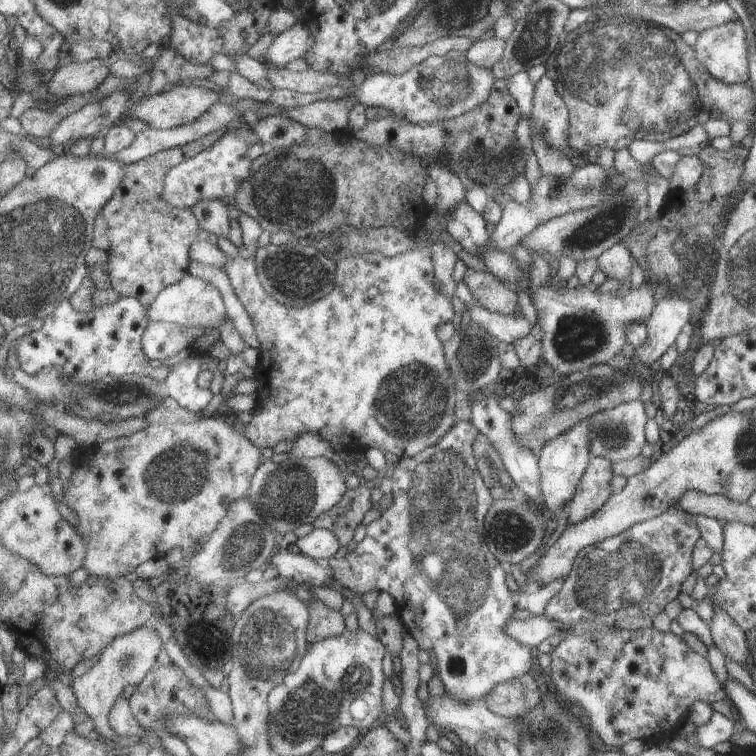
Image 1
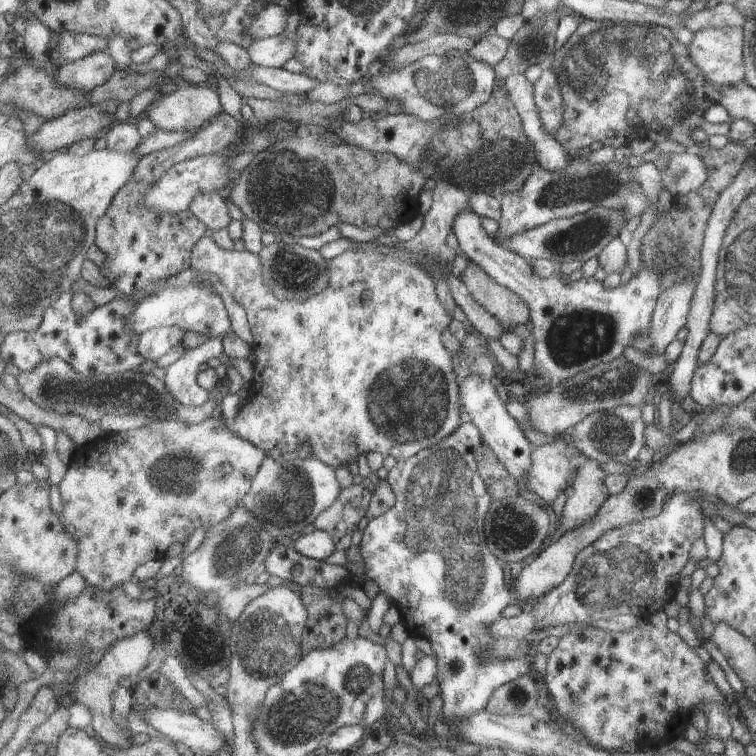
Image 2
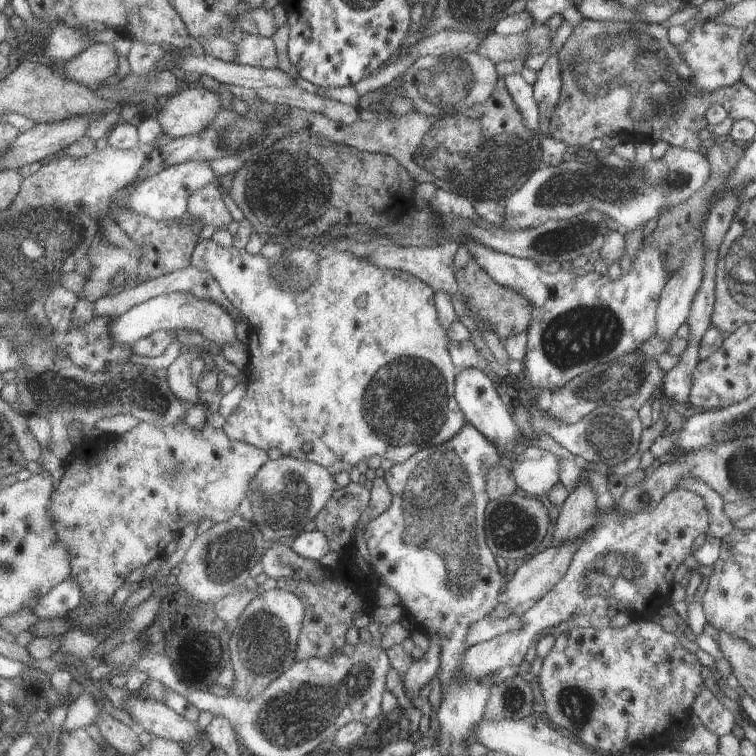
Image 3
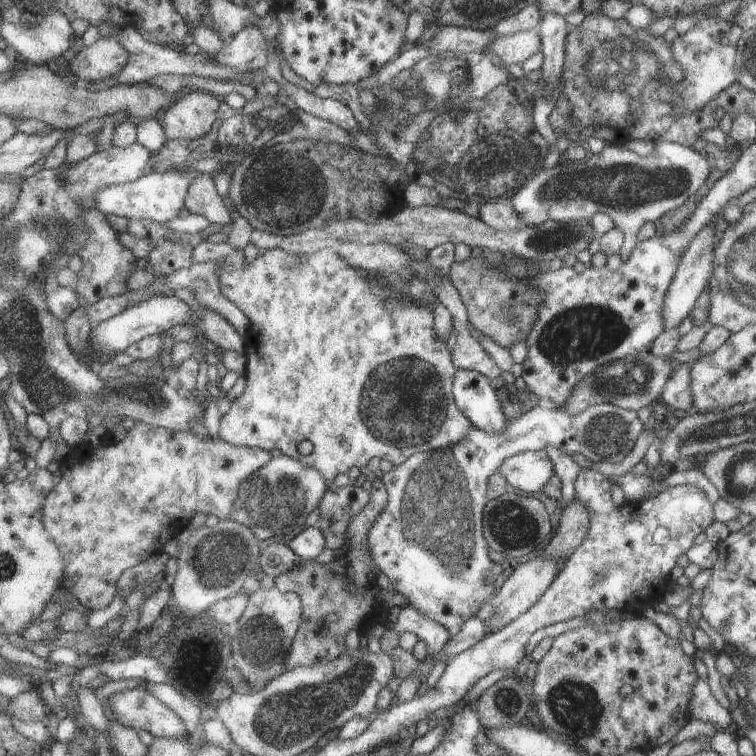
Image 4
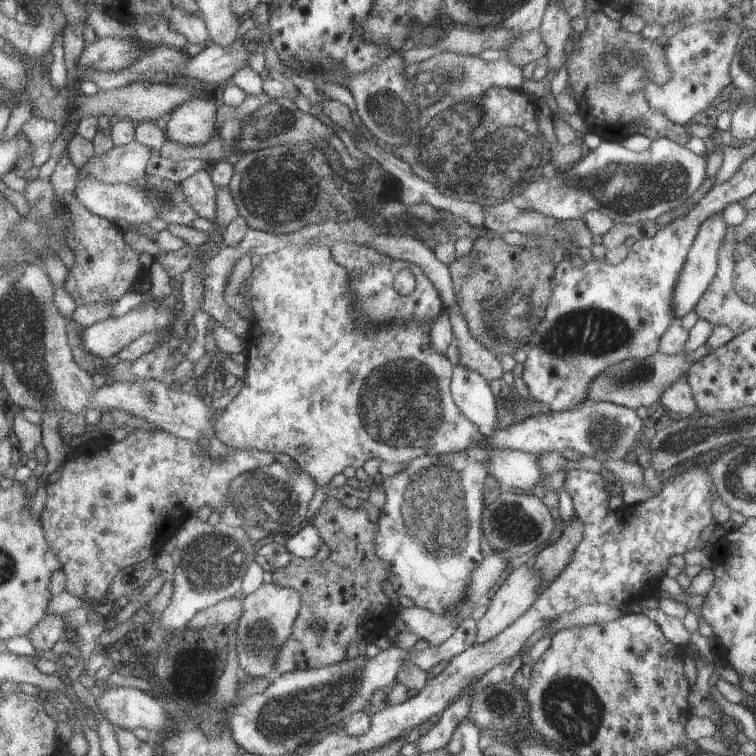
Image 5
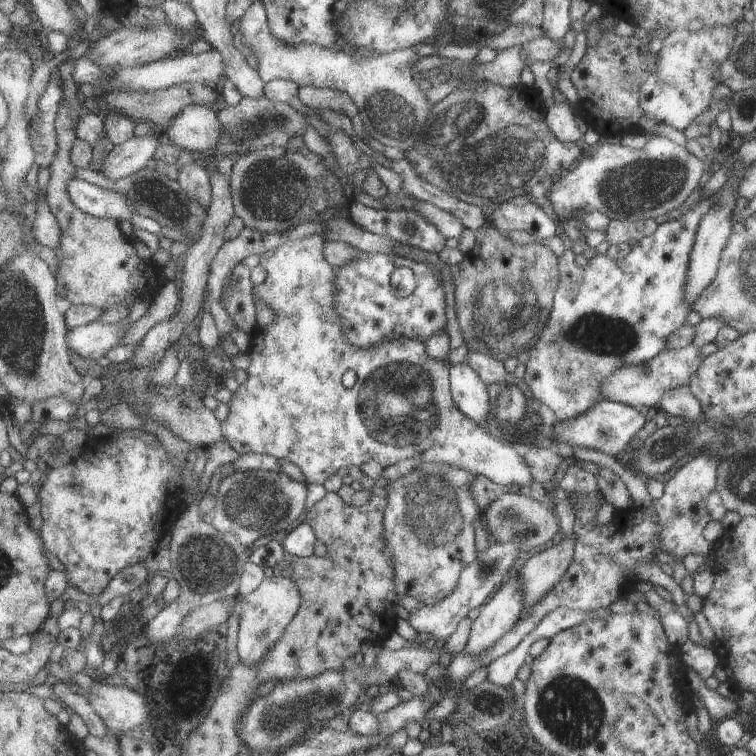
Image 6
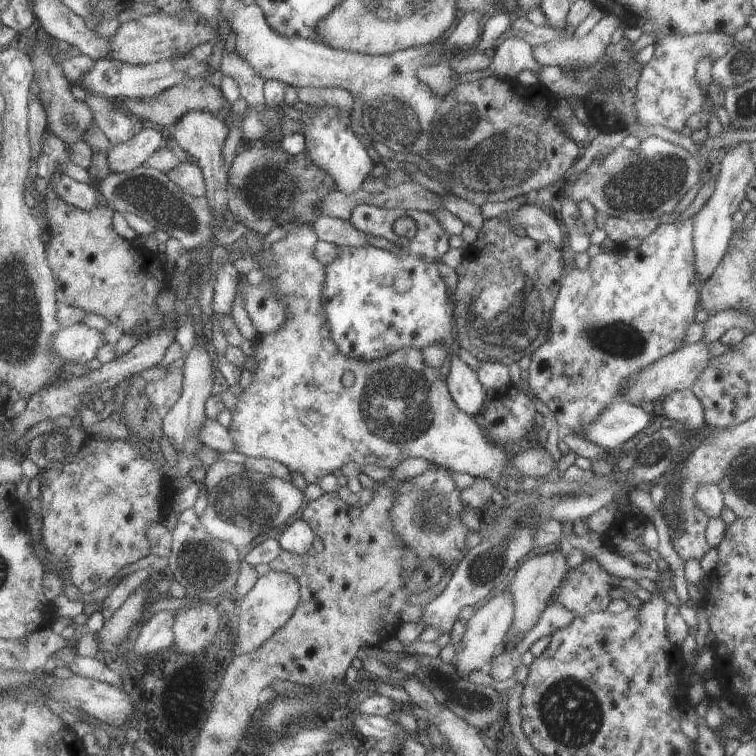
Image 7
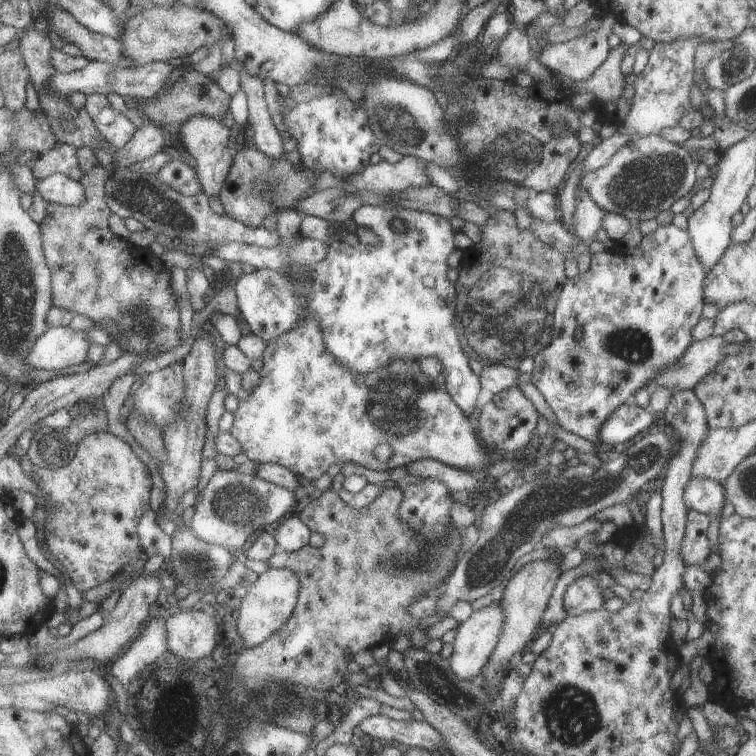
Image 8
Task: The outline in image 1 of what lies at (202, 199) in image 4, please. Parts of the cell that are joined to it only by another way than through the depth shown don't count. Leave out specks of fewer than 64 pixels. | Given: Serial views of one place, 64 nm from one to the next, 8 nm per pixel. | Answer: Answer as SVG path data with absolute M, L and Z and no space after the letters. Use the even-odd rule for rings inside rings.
M220 199L200 200L192 208L200 228L218 238L229 237L230 218L228 218L230 205Z

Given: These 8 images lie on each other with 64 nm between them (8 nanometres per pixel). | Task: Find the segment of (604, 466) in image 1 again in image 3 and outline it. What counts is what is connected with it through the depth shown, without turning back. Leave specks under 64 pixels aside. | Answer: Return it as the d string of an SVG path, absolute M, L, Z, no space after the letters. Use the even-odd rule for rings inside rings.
M581 473L578 485L568 493L559 510L559 517L552 534L552 545L559 545L584 536L593 528L597 520L596 508L597 496Z

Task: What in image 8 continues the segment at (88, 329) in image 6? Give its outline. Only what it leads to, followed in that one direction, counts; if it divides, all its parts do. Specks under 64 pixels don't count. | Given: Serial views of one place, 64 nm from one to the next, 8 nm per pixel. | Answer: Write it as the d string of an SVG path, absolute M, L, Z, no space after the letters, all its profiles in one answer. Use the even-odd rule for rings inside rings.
M69 326L52 327L36 339L27 357L22 360L33 368L63 369L85 362L89 356L90 345L93 344L83 330L75 330Z

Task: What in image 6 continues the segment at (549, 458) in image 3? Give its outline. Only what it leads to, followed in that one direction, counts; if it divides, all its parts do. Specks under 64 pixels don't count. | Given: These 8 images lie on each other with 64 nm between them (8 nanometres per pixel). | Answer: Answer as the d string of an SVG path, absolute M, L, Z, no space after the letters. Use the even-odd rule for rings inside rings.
M312 235L303 239L289 240L281 244L274 250L265 252L260 256L260 266L266 270L267 275L261 284L253 286L253 300L267 304L271 309L274 309L278 314L278 319L271 326L264 328L254 328L250 334L250 343L247 353L250 356L250 365L245 370L247 379L239 384L239 388L233 392L231 399L227 402L229 408L228 418L221 422L221 431L223 440L228 442L240 455L244 453L260 453L275 456L277 459L285 458L300 467L300 470L305 476L306 483L324 484L328 476L338 472L340 468L349 468L354 466L362 466L365 462L376 460L386 468L404 458L415 458L416 460L430 461L433 463L446 463L453 467L458 467L477 475L484 475L492 482L501 486L502 490L513 489L531 484L534 482L532 478L532 470L524 461L524 455L527 448L524 442L512 442L505 440L505 437L495 437L488 433L485 427L478 426L475 420L467 417L465 414L460 414L460 409L452 400L450 394L450 382L448 382L448 368L442 360L438 360L428 356L427 344L420 339L411 339L408 337L400 339L392 339L387 343L377 344L375 347L357 347L344 336L343 329L339 323L339 314L335 309L335 272L337 267L327 260L324 252L323 240L320 235ZM354 370L357 374L357 380L352 388L346 388L342 384L342 376L344 372Z

